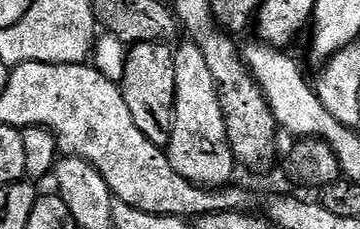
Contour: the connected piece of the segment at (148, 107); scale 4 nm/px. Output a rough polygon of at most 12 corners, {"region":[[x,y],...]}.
{"region":[[128,48],[120,92],[134,125],[167,148],[174,125],[174,51]]}

